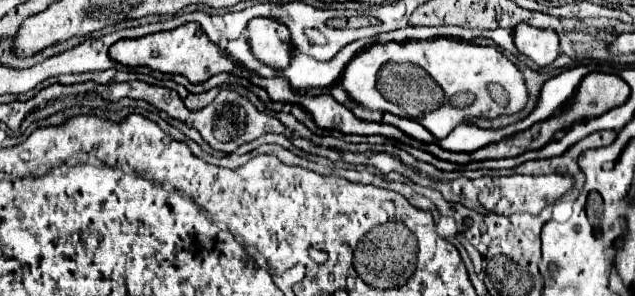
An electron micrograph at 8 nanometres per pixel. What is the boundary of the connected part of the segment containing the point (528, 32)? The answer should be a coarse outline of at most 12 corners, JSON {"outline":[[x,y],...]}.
{"outline":[[519,23],[513,39],[517,51],[539,67],[559,55],[553,29]]}

